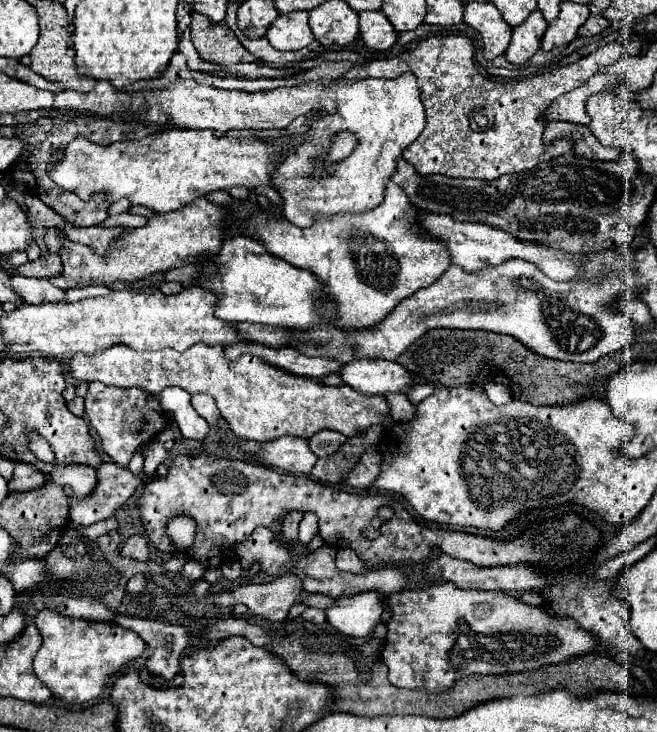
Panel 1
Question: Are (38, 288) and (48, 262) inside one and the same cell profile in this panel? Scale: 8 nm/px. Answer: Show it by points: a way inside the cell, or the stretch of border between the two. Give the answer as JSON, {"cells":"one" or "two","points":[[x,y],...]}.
{"cells":"two","points":[[11,276],[15,274],[20,274],[29,278],[49,280]]}

